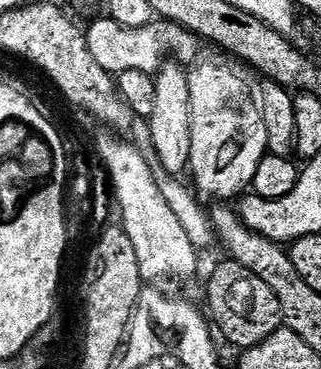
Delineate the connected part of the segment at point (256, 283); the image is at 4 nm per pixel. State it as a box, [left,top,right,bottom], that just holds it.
[207,259,284,351]

